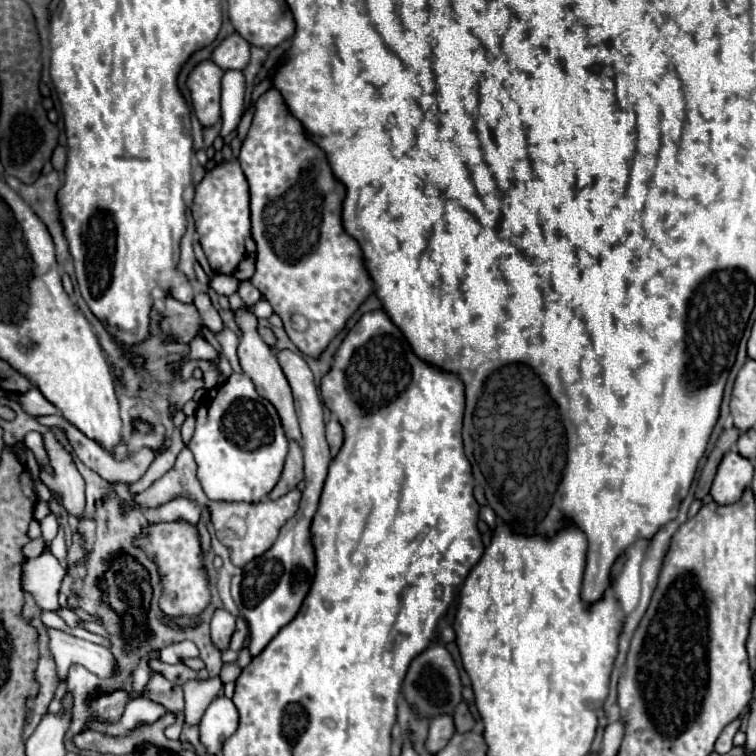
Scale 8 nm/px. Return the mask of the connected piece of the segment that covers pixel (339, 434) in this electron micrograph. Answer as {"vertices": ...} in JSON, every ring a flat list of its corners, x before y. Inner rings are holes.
{"vertices":[[331,417,331,421,325,427,325,433,327,433,327,443,331,447,331,455,335,457,337,451,341,449,341,445,343,445,343,429,341,429,337,417]]}

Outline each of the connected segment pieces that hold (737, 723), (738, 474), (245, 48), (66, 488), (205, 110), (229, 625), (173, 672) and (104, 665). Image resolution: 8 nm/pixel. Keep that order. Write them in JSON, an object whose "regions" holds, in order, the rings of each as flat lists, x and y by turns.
{"regions":[[[735,719,733,723,729,723,725,729,723,729,723,733,719,735,719,739,717,739,717,743,715,743,715,751,717,753,729,753,729,749,733,747,733,735,739,731,739,727,741,727,741,719]],[[735,449,727,451,717,475,713,479,713,487,711,487,711,497,719,503,719,505,729,505,739,501,741,493,751,485,753,479,753,463,739,455]],[[227,35,211,53,211,59,223,69,243,69,249,63,249,43,239,35]],[[45,433,45,449,51,457,51,465,55,469,55,475,49,475,45,471,41,471,41,479,43,483,51,489,61,493,61,505,73,513,83,517,83,507,85,507,85,483,83,477,79,475,79,471,73,465,71,455,57,443,57,439,53,437,53,433]],[[201,61,187,77,193,109,203,127,215,125,221,117,221,77,223,71,213,61]],[[215,609,211,619,211,641,219,649,229,647,229,639,235,631,235,617,227,609]],[[151,661,151,667,159,673,163,673,167,679,171,679,173,683,177,685,183,685,185,681,189,679,197,679,197,671,189,669,187,665,183,663,177,663,177,665,167,665,167,663,161,663,161,661]],[[51,627,47,629,47,635,49,635,49,651,51,657,55,659,59,683,67,679,67,671,73,663,85,665,91,673,99,677,109,677,115,671,115,659,105,647,77,639,65,631]]]}

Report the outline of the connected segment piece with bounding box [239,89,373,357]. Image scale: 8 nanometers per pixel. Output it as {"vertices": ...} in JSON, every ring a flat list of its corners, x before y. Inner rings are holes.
{"vertices":[[269,89,257,99,251,129,241,145,239,163,251,189,251,233,257,243,257,271,251,277,251,283,283,319,285,331,297,349,305,355,317,357,373,289,363,265,359,243,349,237,341,225,345,187,333,177,325,153,305,137,301,123,289,115,277,89],[293,315,303,315,307,319,305,331,293,329]]}

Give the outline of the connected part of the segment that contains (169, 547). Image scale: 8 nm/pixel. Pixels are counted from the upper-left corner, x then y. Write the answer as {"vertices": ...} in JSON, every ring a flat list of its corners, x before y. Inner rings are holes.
{"vertices":[[159,523,149,525,145,529,145,537,137,539,137,545,141,545,147,555,159,563,159,569,163,573,163,587,165,593,161,597,161,609,167,615,189,615,197,617,209,603,209,583,203,569,201,547,197,541,197,529,185,523]]}

